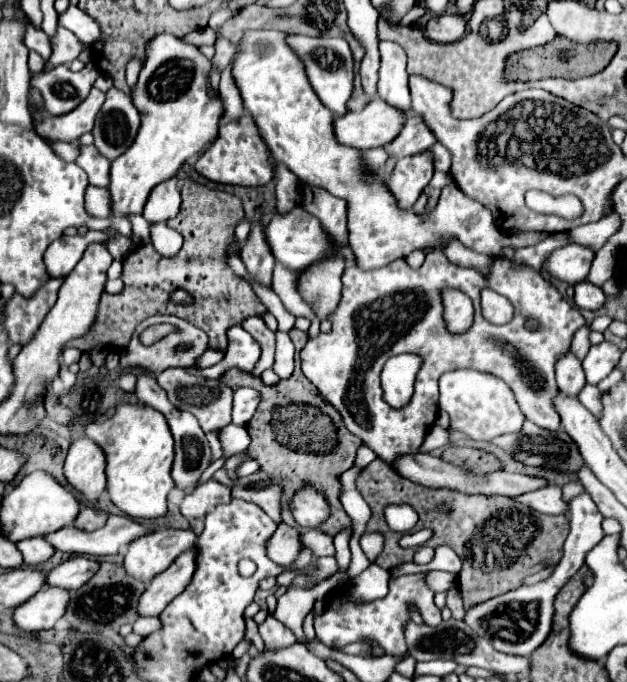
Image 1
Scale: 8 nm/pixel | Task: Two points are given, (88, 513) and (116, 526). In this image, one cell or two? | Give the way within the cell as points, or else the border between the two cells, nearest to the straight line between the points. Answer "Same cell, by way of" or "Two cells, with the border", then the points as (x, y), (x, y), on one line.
Two cells, with the border (74, 525), (82, 530), (91, 532), (98, 528), (103, 528), (111, 516)

